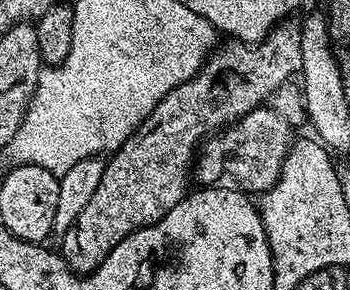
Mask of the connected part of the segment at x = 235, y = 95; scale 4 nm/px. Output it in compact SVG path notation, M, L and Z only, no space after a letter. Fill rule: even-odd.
M286 20L277 23L262 42L250 44L236 40L222 41L205 59L191 81L179 84L174 90L167 92L163 100L159 100L159 104L145 117L143 124L139 124L136 132L119 149L108 155L103 180L99 180L99 188L95 188L87 208L83 208L83 212L79 212L77 217L75 233L72 235L74 246L67 253L69 269L77 274L90 274L95 268L99 268L99 264L103 264L115 244L119 244L136 230L155 224L160 218L167 216L167 212L171 212L175 204L185 199L190 189L191 167L197 157L199 143L209 135L238 122L255 107L268 103L278 88L286 85L292 79L289 77L300 71L300 34L300 25L296 21L293 23L293 20Z

